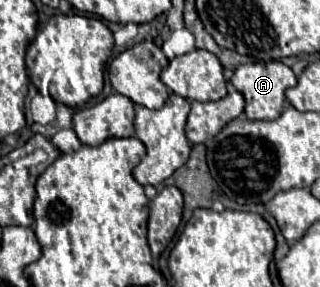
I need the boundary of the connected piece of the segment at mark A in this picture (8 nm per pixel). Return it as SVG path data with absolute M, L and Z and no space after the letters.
M269 61L269 63L249 63L249 65L239 65L231 77L231 85L241 91L241 95L245 97L247 105L245 105L245 115L247 119L263 119L263 121L271 121L277 119L277 115L281 115L283 111L283 103L285 103L285 89L295 87L297 85L297 77L293 75L293 71L283 65L281 61Z

